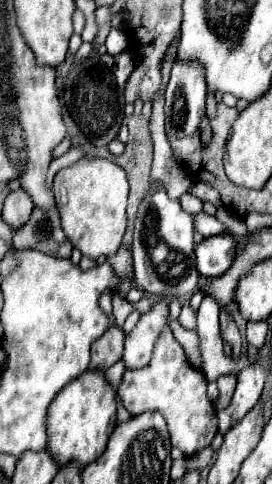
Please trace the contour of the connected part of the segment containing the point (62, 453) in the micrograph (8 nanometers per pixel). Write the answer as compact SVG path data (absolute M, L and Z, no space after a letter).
M90 369L78 381L72 381L48 409L48 449L60 465L76 461L80 467L98 459L116 427L116 389L106 381L104 371Z

